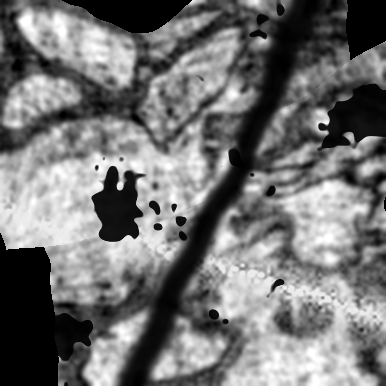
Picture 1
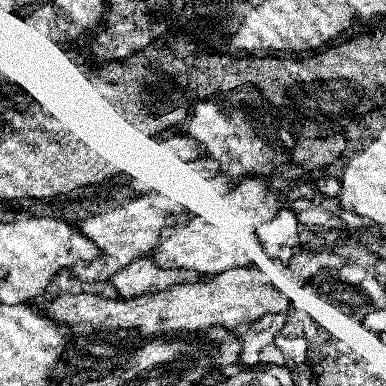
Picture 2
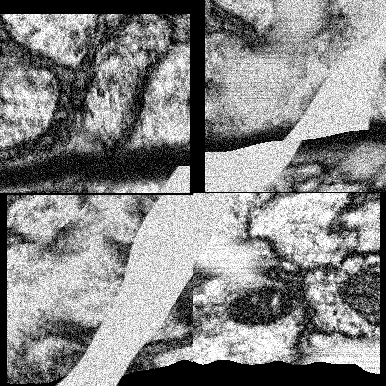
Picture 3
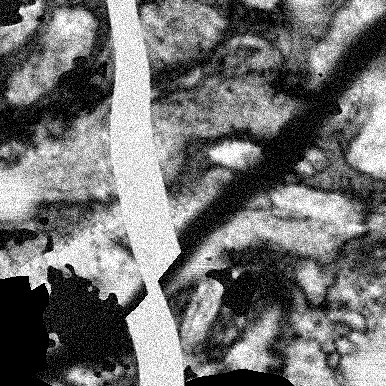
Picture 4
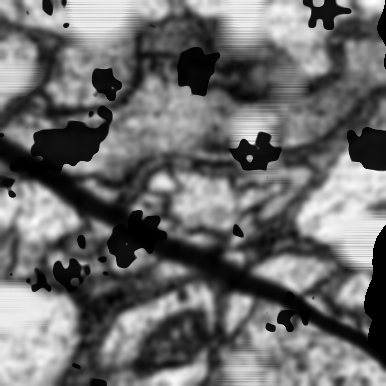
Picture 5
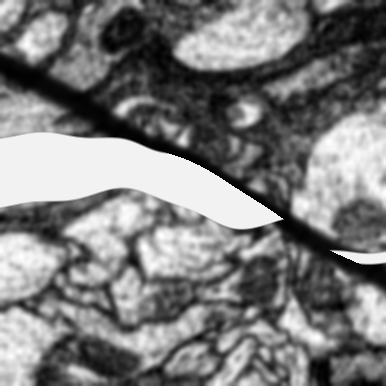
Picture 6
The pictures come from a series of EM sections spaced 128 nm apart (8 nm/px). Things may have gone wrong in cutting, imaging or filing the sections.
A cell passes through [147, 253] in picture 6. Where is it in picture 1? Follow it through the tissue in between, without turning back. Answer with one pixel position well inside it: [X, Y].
[322, 213]

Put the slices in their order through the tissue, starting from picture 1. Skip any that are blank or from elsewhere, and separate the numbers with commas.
1, 3, 5, 4, 2, 6

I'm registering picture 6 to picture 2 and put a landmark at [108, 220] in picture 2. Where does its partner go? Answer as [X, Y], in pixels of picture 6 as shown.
[114, 223]

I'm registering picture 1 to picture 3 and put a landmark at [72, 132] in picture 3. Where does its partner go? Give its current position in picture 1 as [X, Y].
[100, 116]

